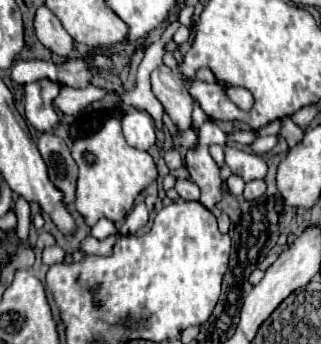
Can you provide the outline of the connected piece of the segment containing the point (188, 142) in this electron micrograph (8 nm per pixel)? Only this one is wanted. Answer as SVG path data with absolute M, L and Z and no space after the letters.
M163 116L163 122L165 122L165 126L169 128L169 132L171 132L173 142L175 142L175 146L177 146L177 148L191 148L191 146L195 146L195 144L197 144L197 136L193 134L193 130L177 132L177 128L173 126L173 122L171 122L171 118L169 118L169 116Z

